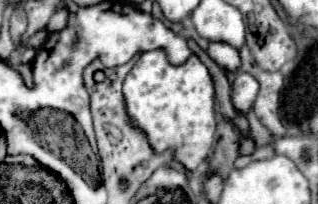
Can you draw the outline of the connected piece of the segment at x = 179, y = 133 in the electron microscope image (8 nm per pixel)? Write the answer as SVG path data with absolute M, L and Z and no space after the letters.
M161 48L141 52L123 82L123 98L129 124L147 136L155 154L171 150L173 158L187 170L197 170L207 162L217 138L215 84L199 56L191 54L185 64L173 66Z

